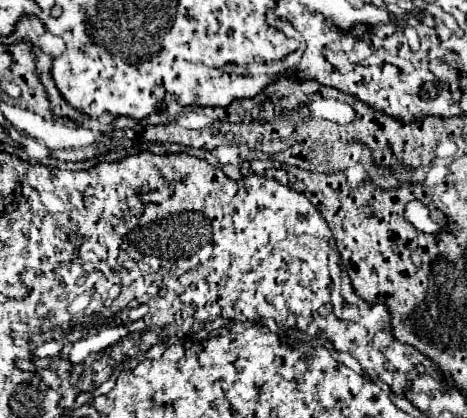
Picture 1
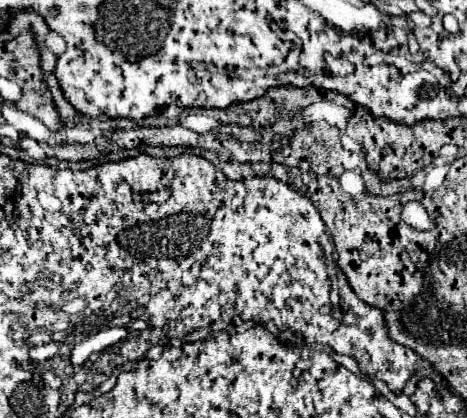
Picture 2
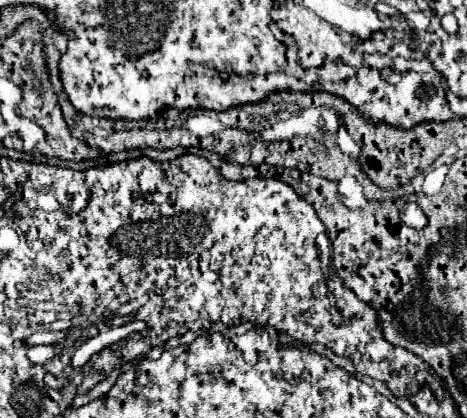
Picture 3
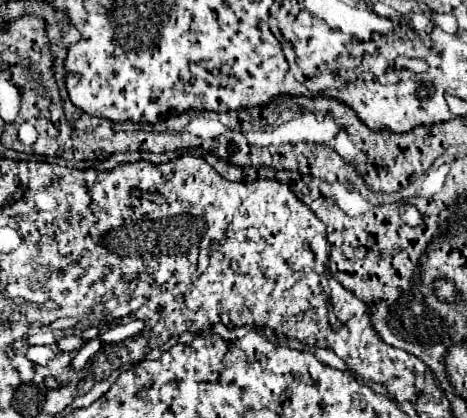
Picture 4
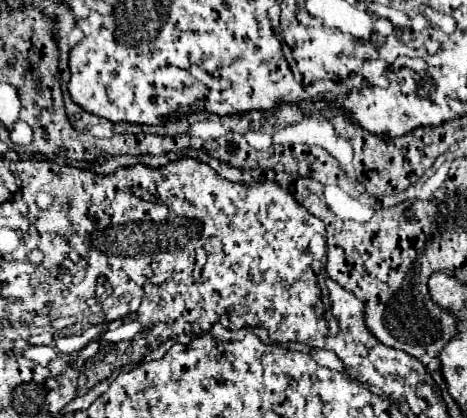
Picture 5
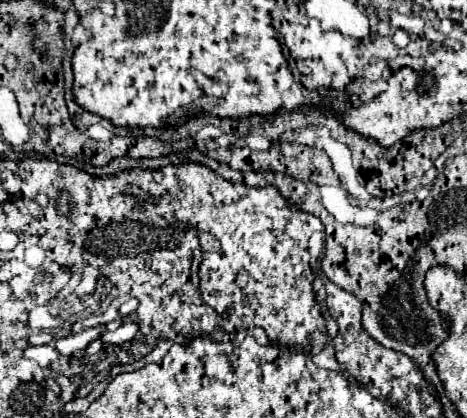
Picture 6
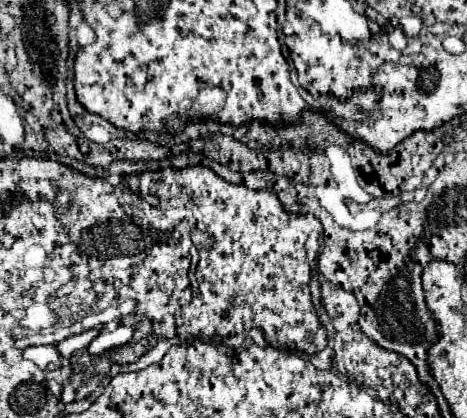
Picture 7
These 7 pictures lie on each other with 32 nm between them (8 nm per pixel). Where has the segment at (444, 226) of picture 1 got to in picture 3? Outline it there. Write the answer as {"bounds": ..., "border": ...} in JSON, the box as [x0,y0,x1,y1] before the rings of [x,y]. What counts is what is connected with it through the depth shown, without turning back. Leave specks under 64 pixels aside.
{"bounds":[400,202,428,230],"border":[[[408,202],[408,204],[402,206],[400,218],[402,218],[404,224],[408,224],[408,226],[412,226],[412,228],[416,228],[416,230],[428,226],[428,218],[426,218],[426,214],[424,214],[422,208],[420,208],[418,204],[414,204],[414,202]]]}

